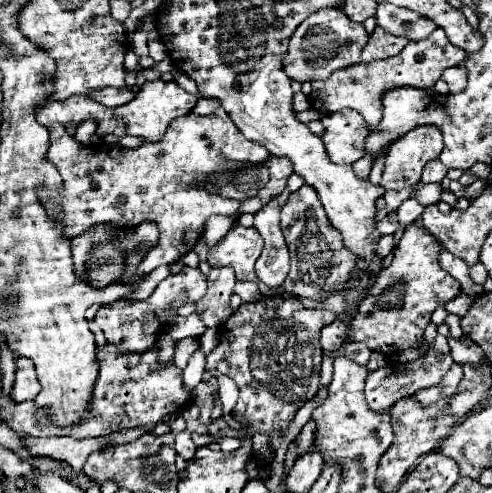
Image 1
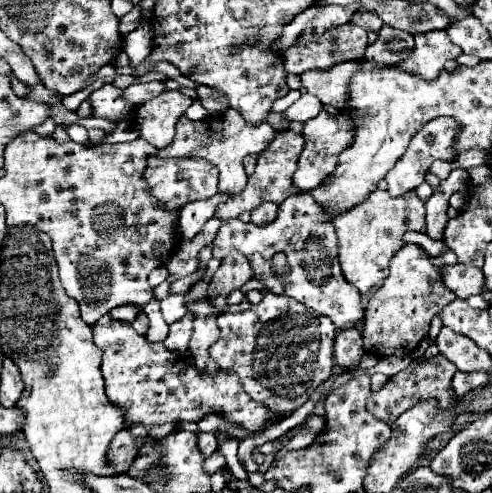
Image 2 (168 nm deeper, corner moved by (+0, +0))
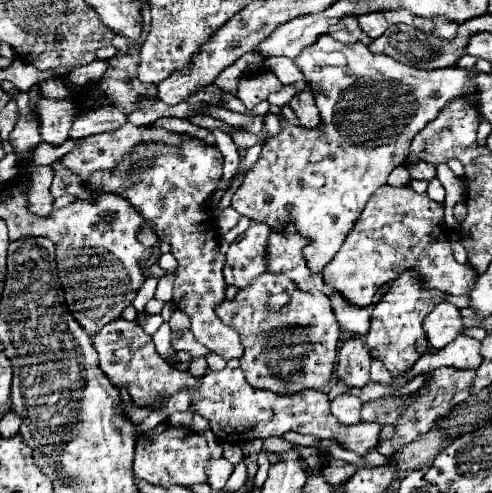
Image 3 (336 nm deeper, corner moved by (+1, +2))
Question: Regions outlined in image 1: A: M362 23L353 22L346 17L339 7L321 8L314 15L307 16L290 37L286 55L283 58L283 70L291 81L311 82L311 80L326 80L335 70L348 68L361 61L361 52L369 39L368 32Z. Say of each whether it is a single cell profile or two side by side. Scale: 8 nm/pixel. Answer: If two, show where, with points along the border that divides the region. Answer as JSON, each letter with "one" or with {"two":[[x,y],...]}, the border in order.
{"A":"one"}

